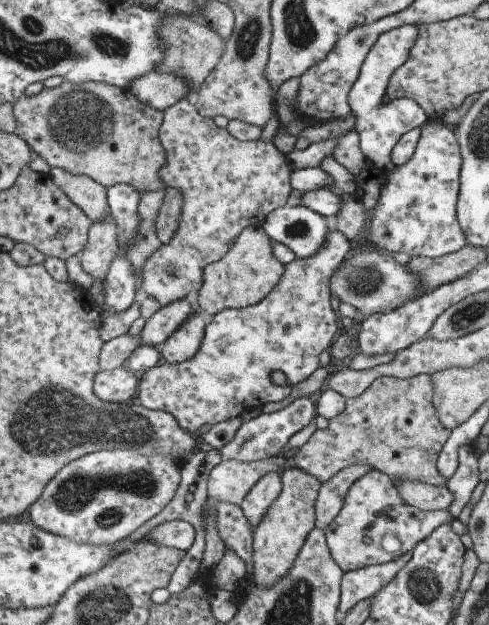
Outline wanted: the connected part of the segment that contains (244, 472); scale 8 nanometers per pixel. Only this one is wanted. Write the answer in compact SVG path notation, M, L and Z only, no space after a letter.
M267 458L254 462L221 460L210 469L206 495L217 502L239 505L251 486L269 472L276 472L275 459Z

